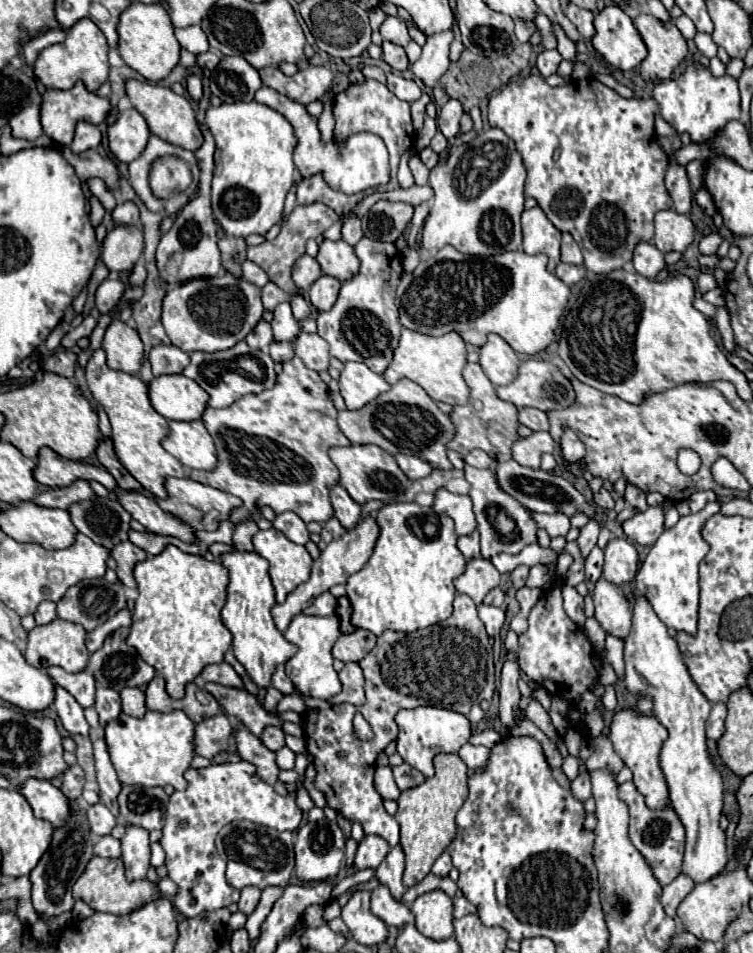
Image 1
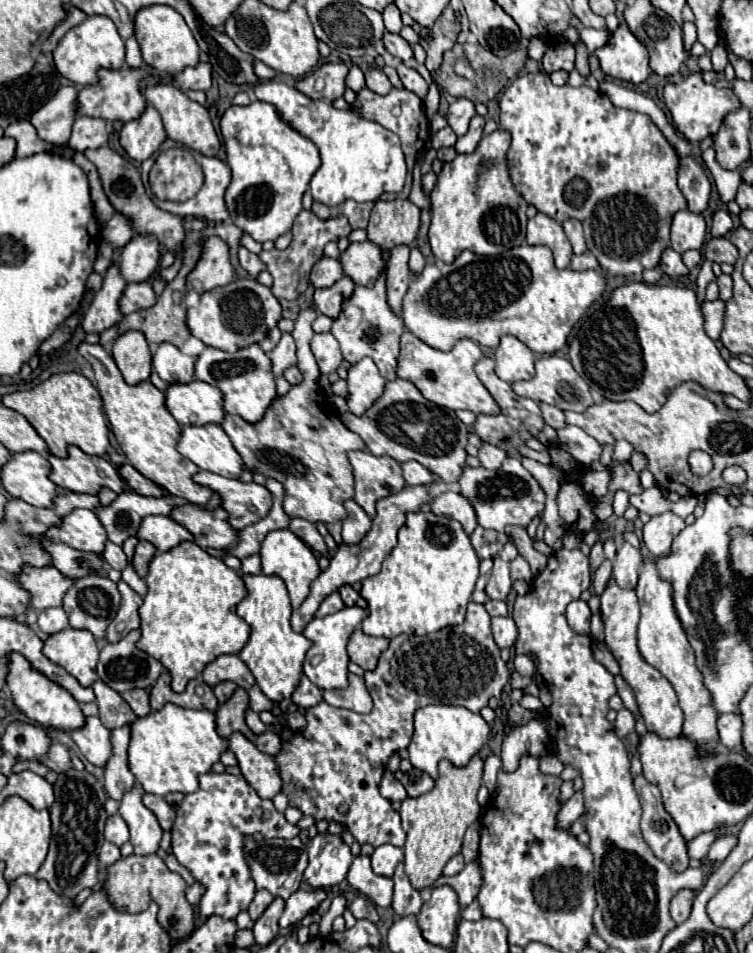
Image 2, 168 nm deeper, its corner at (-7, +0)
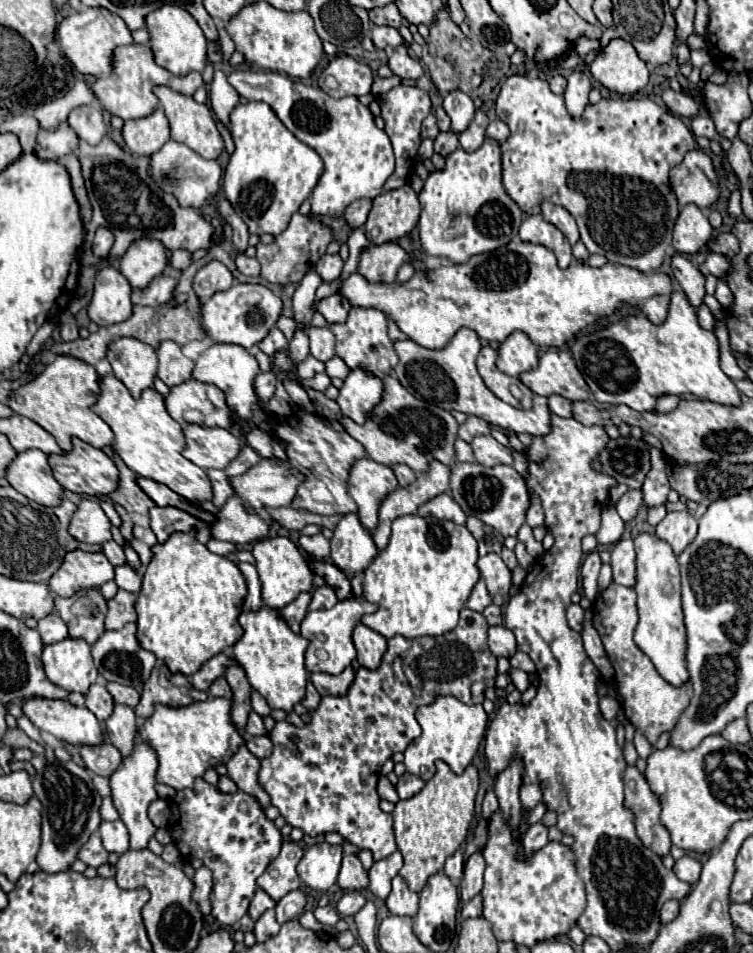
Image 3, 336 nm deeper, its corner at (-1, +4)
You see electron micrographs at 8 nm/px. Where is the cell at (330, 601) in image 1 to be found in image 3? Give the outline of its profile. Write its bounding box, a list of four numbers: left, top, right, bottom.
[310,585,338,611]

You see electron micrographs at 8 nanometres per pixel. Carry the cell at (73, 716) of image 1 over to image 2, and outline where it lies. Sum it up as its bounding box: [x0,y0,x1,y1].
[72,717,112,767]

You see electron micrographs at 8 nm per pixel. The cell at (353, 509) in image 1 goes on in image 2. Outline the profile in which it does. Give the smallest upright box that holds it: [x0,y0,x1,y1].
[342,499,372,545]

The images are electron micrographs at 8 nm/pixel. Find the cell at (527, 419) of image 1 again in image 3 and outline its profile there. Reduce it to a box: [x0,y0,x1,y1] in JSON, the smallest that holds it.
[548,395,572,417]

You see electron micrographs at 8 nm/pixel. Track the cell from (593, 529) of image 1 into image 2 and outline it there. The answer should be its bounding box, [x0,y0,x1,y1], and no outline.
[590,541,604,571]

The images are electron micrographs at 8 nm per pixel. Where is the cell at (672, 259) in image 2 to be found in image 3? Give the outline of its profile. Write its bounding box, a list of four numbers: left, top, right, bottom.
[670,255,706,307]

